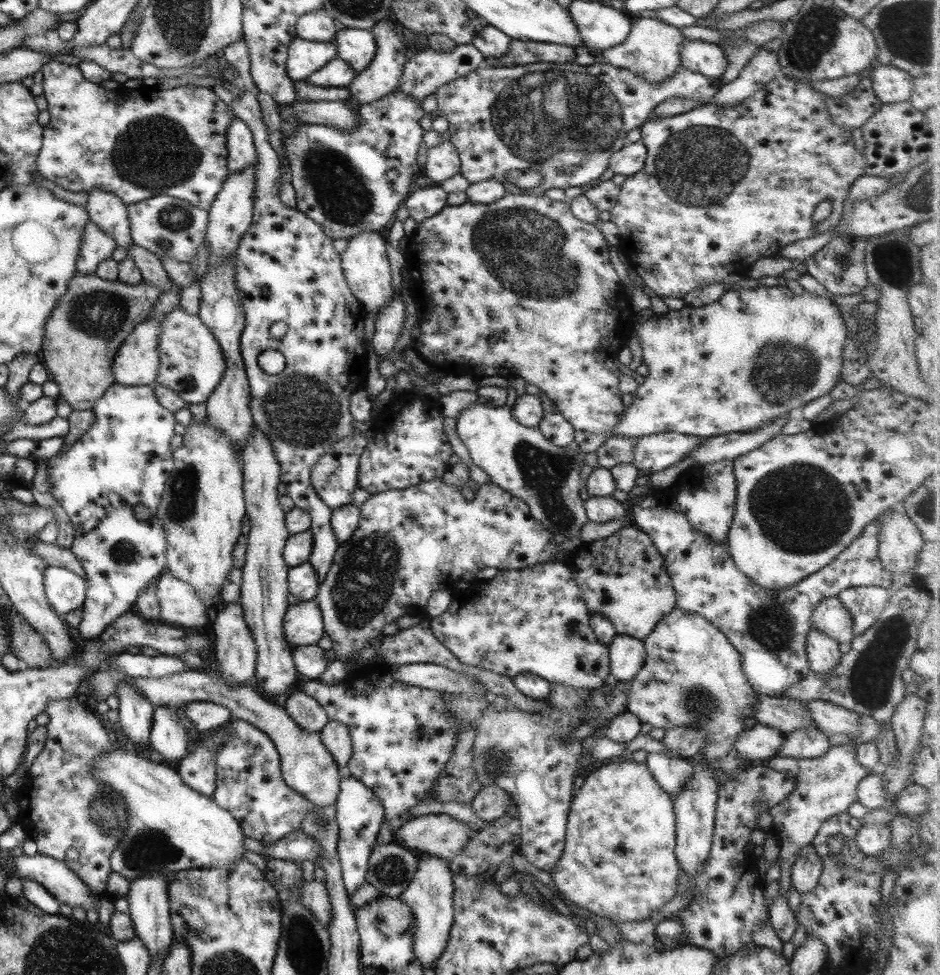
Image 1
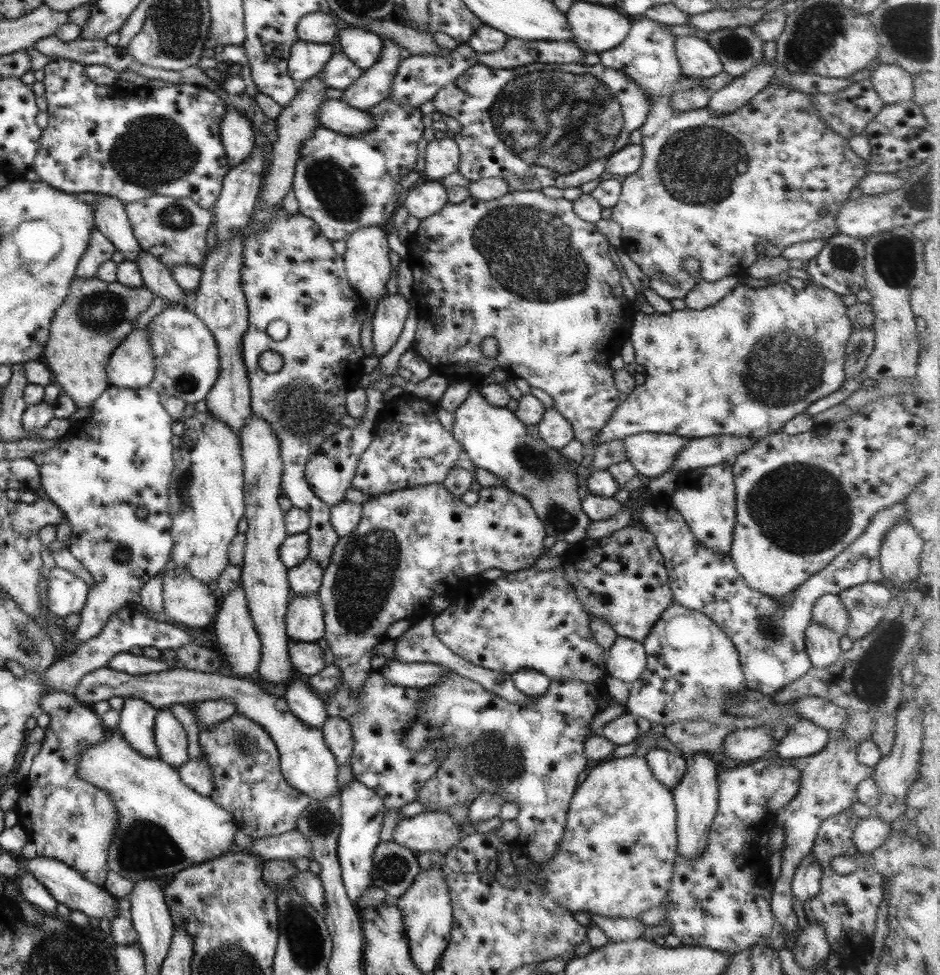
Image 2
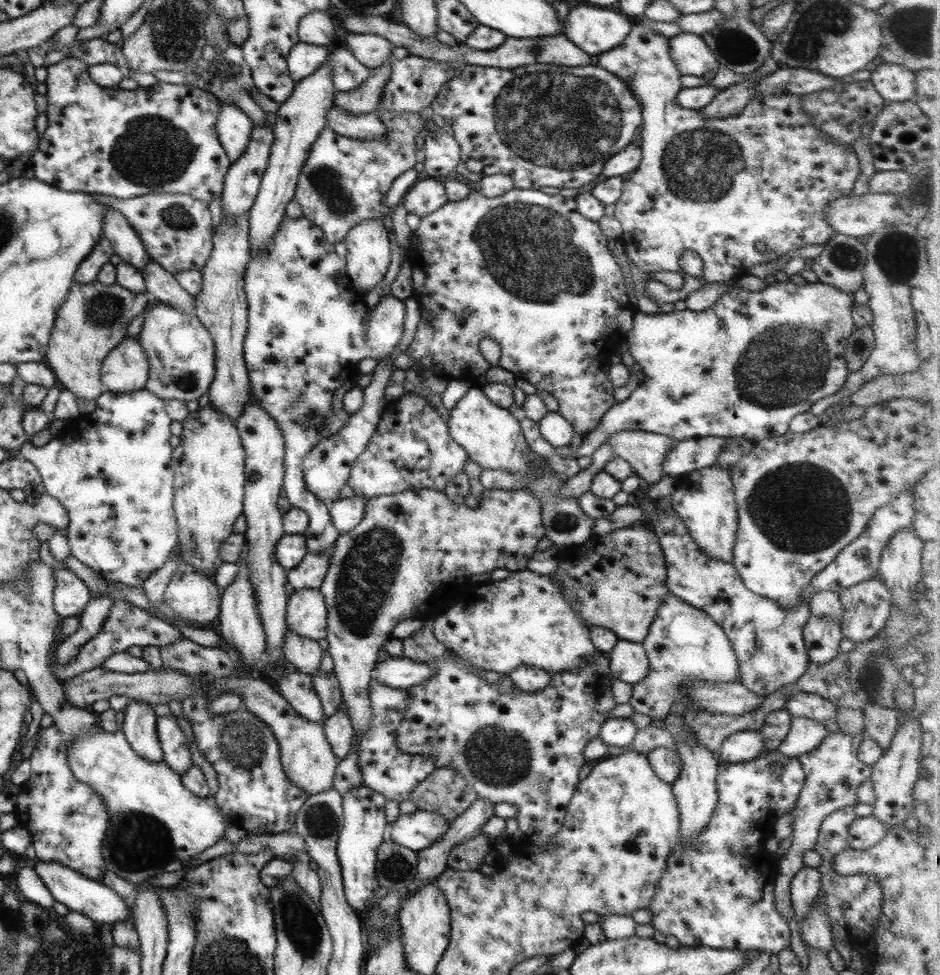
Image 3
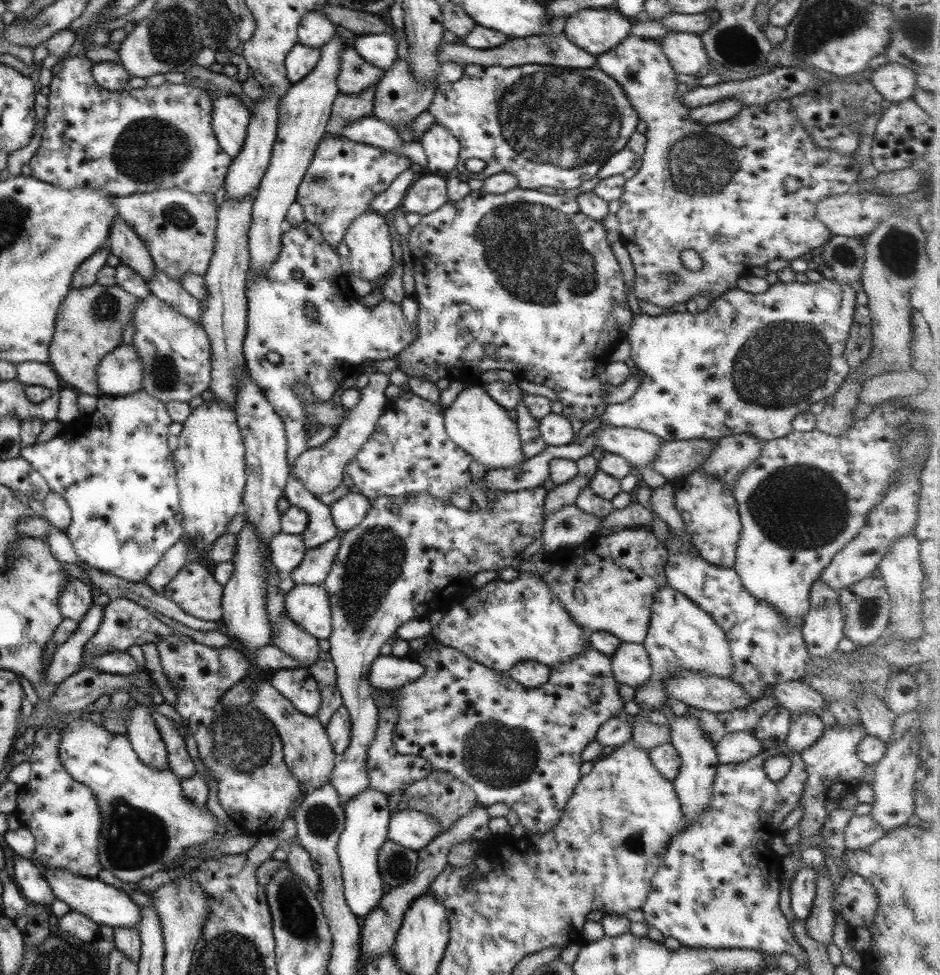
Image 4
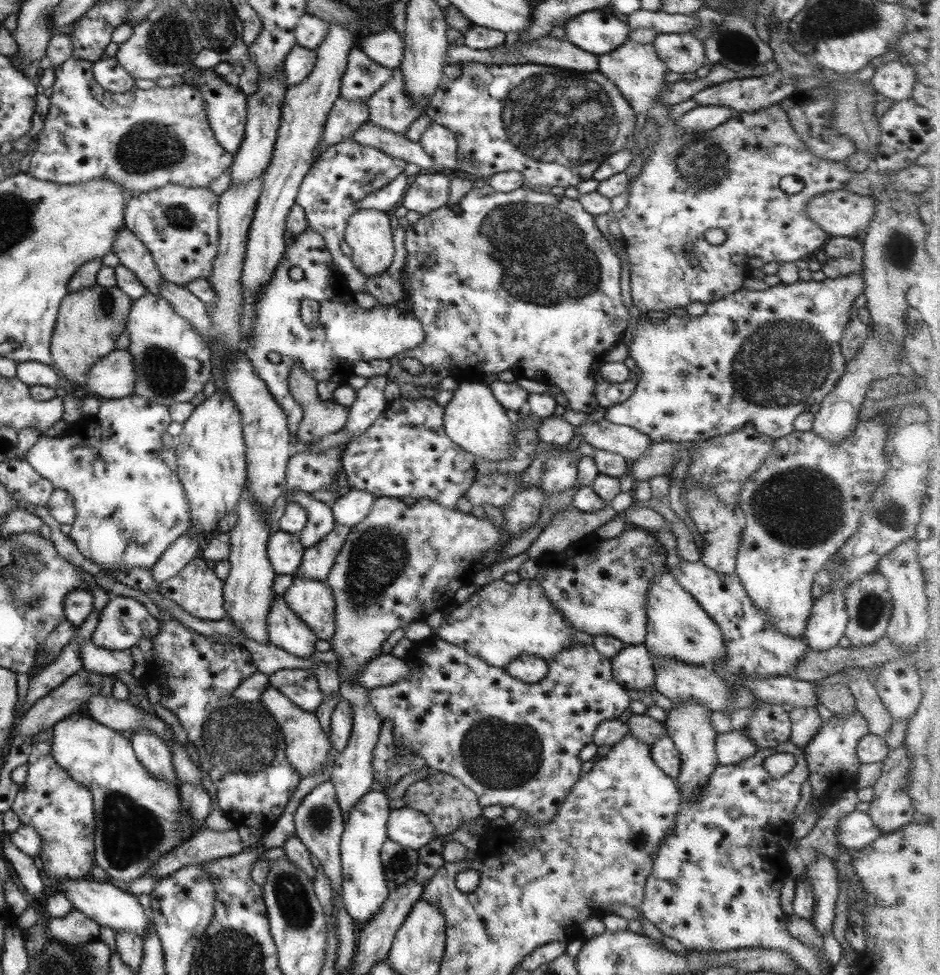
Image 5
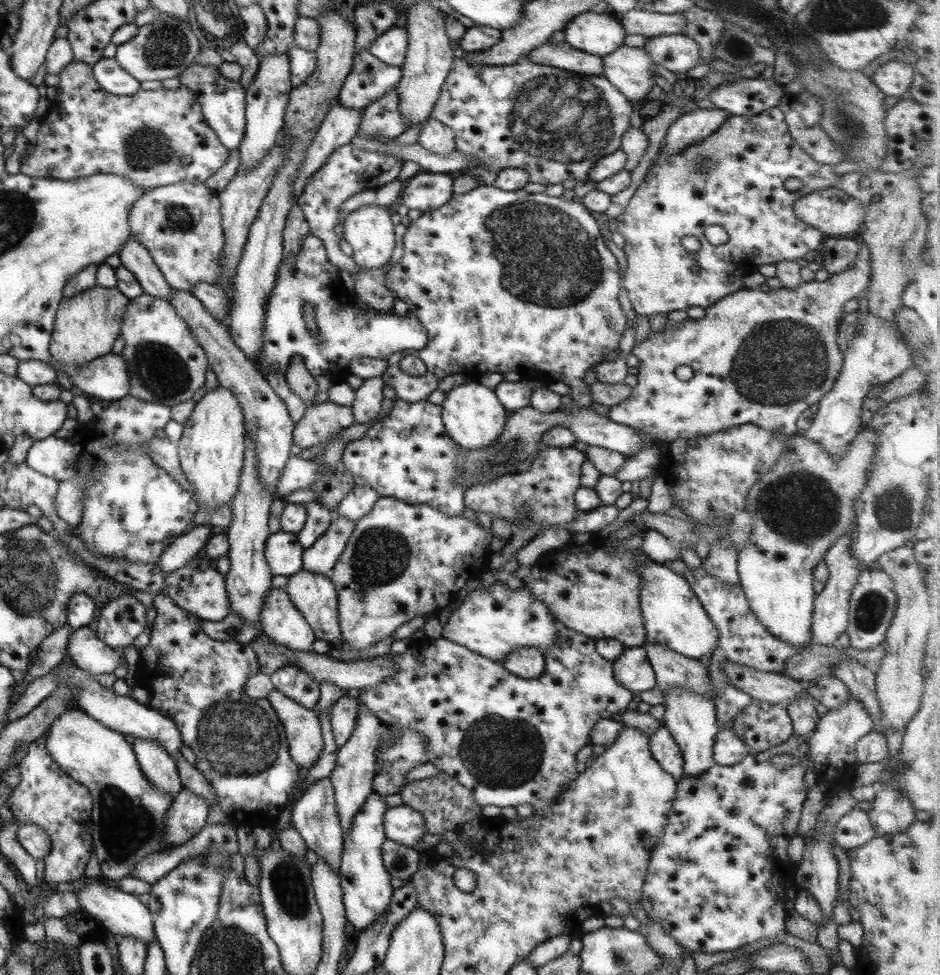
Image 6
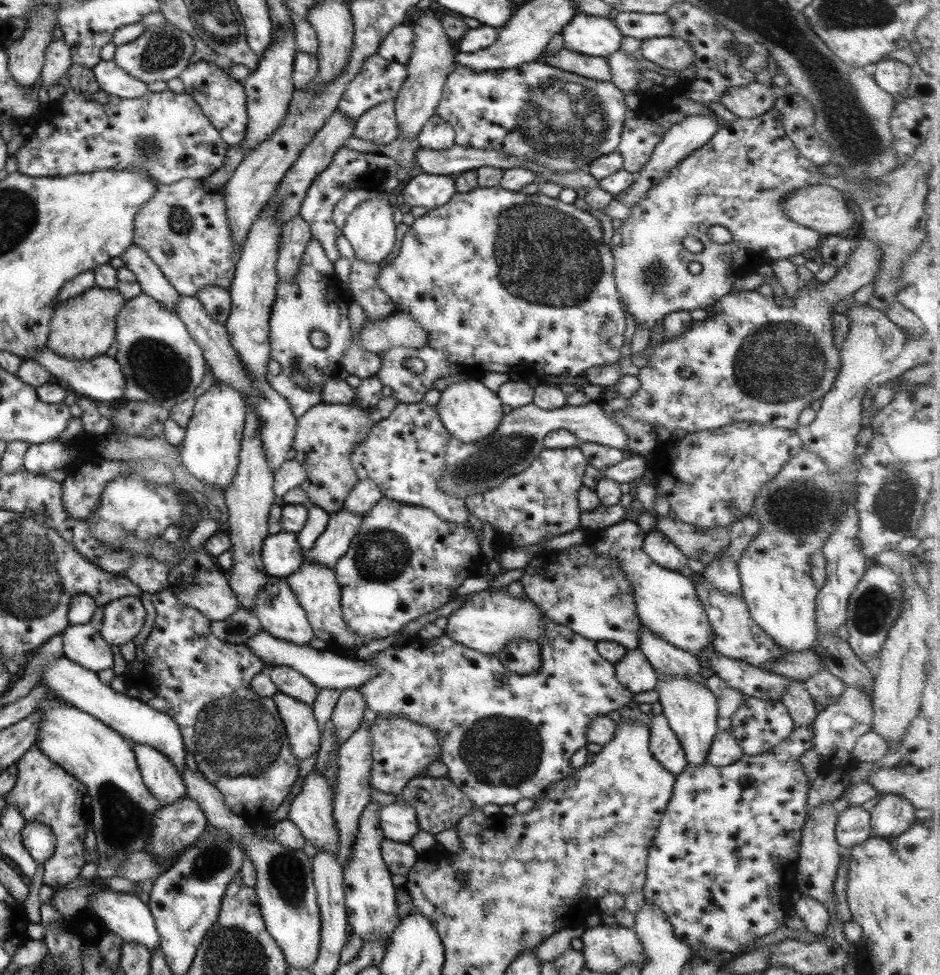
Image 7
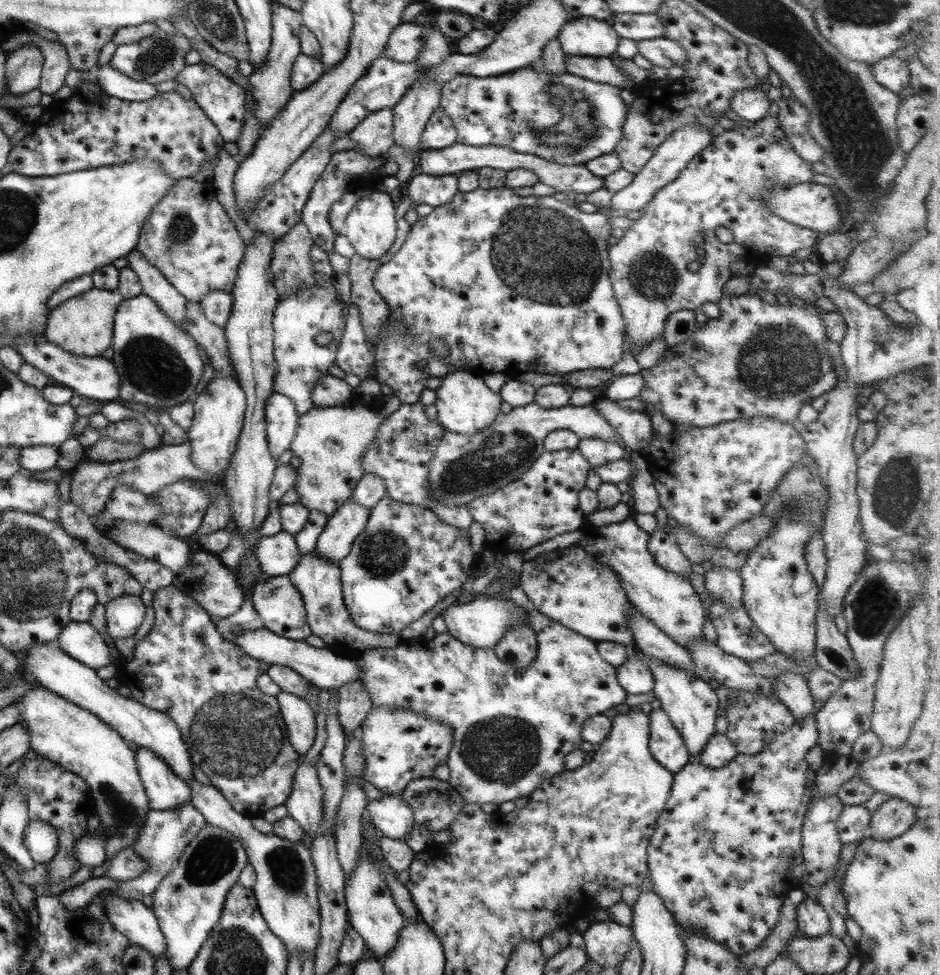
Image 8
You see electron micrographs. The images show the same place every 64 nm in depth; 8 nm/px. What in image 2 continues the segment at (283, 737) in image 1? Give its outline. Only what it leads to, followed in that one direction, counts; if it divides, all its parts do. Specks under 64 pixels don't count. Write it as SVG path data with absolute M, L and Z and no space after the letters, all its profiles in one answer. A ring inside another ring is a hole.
M101 667L83 675L71 696L81 705L91 707L99 700L111 696L131 696L139 698L154 709L168 708L171 704L197 703L204 700L227 700L233 703L235 714L259 724L267 733L278 752L280 773L289 786L310 799L325 799L338 792L335 775L338 773L337 761L323 741L322 731L302 724L290 712L283 697L269 694L265 688L250 678L233 677L229 674L209 674L195 670L176 669L175 667L159 673L142 675L125 674Z

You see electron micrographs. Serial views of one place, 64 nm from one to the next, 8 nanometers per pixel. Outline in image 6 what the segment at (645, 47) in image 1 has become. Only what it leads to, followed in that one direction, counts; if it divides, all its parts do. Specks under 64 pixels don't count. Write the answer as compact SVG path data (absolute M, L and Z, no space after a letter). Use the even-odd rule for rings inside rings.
M621 45L617 50L611 51L601 57L603 77L605 77L627 101L639 103L631 104L638 110L642 104L648 102L647 93L655 82L652 75L654 71L653 60L647 56L645 48ZM776 107L747 117L731 115L700 146L693 143L677 154L657 154L655 158L643 183L637 186L622 213L615 218L616 232L625 239L622 250L627 263L623 272L619 270L620 286L639 316L685 310L689 306L706 310L711 303L741 289L743 278L757 271L758 266L812 257L826 238L795 216L793 204L817 189L835 187L840 176L831 172L831 165L818 164L801 150L787 133L783 114ZM787 178L797 180L801 189L787 191L783 187ZM709 224L722 226L729 240L720 247L711 246L703 236L703 229ZM685 236L695 237L701 248L697 252L684 250L680 240ZM693 265L699 267L695 272L691 271Z

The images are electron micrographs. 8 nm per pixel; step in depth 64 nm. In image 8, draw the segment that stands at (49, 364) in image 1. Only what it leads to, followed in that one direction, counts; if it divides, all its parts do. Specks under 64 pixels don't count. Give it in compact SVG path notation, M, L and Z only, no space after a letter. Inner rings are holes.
M90 288L87 292L67 298L49 311L43 335L47 342L57 345L59 349L63 349L67 353L89 358L101 357L102 352L112 343L113 317L122 299L122 296L115 289L99 290L99 288Z

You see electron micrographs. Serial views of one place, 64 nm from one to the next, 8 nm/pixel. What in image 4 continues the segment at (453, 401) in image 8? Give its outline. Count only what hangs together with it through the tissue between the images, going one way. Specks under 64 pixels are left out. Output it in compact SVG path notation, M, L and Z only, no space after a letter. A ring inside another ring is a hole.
M483 385L463 387L463 391L455 397L451 406L443 409L442 414L449 440L471 455L473 460L490 469L506 469L525 460L516 420L511 419L507 411L489 397Z

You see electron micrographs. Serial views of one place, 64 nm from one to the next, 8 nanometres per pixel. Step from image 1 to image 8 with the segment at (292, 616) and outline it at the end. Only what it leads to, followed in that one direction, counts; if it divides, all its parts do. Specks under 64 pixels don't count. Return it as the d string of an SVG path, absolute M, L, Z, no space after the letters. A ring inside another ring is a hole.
M316 551L300 555L297 565L287 576L303 600L305 622L311 634L321 638L326 648L332 652L336 652L339 656L356 658L364 651L373 648L391 648L398 645L398 636L361 630L351 621L342 600L339 567L329 559L317 555Z

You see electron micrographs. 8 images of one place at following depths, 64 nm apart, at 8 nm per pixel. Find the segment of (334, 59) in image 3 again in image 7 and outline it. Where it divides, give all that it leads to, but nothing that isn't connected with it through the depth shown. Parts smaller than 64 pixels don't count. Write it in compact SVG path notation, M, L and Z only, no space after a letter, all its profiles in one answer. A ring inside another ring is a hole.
M371 54L363 60L363 66L359 66L359 72L347 82L347 88L343 90L342 98L337 103L338 112L351 121L357 121L366 111L377 107L378 104L388 99L395 99L395 94L407 76L407 67L396 62L386 61L377 54Z

